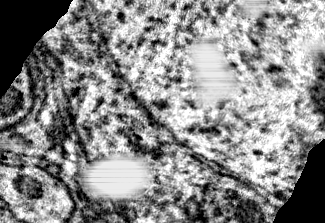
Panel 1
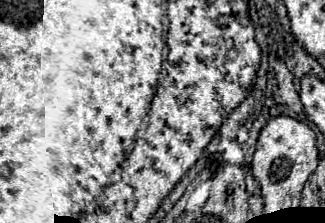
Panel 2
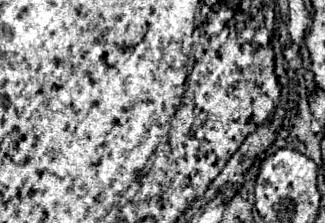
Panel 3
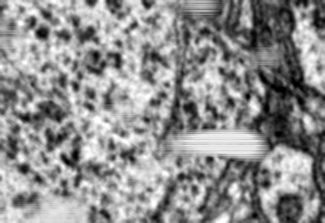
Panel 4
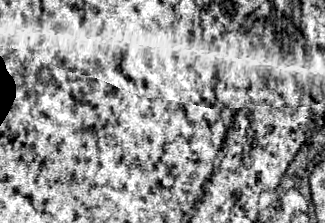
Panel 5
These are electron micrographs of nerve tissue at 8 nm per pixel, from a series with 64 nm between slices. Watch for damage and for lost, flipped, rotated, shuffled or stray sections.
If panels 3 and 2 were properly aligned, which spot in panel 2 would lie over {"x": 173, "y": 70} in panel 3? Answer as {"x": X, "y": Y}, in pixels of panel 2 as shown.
{"x": 148, "y": 51}

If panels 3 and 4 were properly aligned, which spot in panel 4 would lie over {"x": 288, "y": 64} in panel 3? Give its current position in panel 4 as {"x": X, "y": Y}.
{"x": 276, "y": 62}

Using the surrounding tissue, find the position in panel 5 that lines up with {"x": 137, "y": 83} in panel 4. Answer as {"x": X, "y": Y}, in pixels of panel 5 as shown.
{"x": 171, "y": 82}

